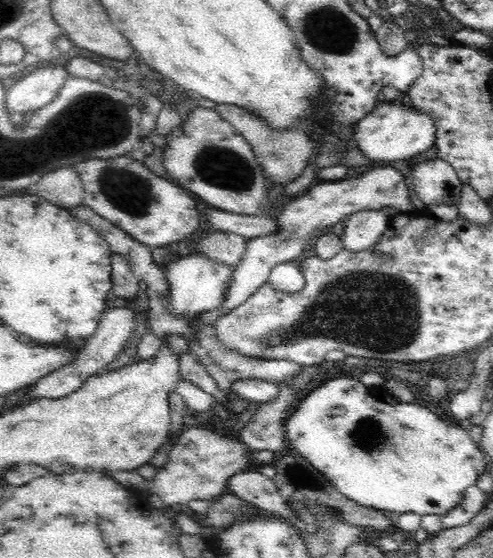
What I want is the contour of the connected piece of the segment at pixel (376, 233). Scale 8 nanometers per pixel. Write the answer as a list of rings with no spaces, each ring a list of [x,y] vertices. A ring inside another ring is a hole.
[[[363,210],[351,214],[345,219],[345,229],[340,236],[343,247],[353,252],[375,250],[374,245],[387,229],[389,219],[383,210]]]

